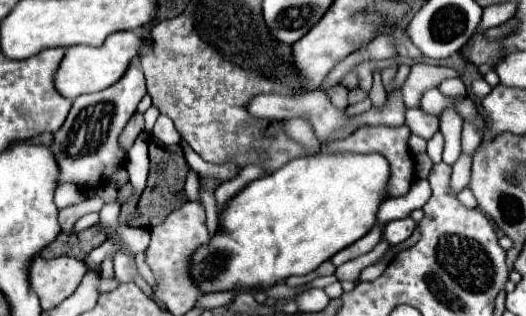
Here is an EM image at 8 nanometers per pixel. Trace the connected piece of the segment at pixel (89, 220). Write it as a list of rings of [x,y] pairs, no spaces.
[[[89,213],[89,215],[83,215],[75,225],[73,225],[73,229],[71,229],[71,233],[79,233],[79,231],[83,231],[83,229],[89,229],[89,227],[93,227],[95,223],[99,221],[99,215],[97,213]]]

